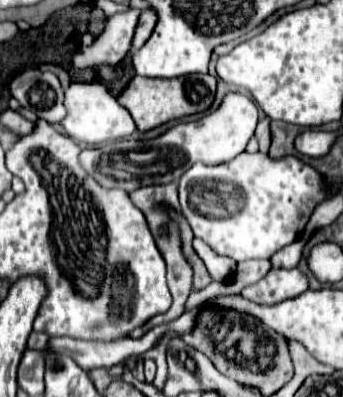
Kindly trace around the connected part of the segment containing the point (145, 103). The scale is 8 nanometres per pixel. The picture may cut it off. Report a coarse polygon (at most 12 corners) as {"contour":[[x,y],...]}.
{"contour":[[209,73],[135,75],[119,93],[139,131],[211,107]]}

